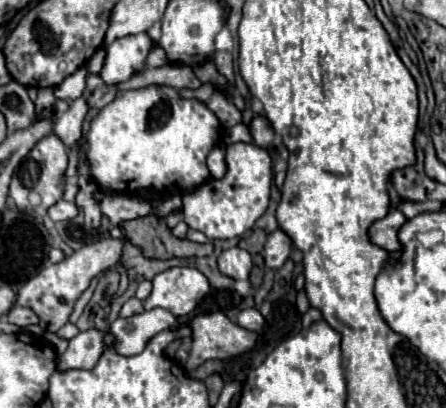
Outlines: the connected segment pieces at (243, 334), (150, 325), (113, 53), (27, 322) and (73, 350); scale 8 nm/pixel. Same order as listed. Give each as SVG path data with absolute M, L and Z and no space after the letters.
M222 312L200 314L188 320L192 330L192 348L188 352L186 370L196 370L212 358L238 356L256 344L256 334L230 322Z
M150 310L134 314L130 318L118 318L110 324L110 334L116 336L120 354L140 354L146 342L170 326L176 324L176 316L168 310Z
M148 32L116 38L112 44L106 46L104 66L98 76L108 86L126 82L126 78L130 78L130 74L138 70L138 66L144 66L144 60L152 46L154 40L148 36Z
M14 306L10 312L8 312L8 322L10 324L16 324L20 328L26 328L26 326L32 326L32 324L38 324L38 316L32 312L32 310L26 310L22 306Z
M86 330L74 336L68 342L66 352L58 358L58 370L78 370L78 368L94 368L98 358L102 356L102 338L104 334L98 330Z

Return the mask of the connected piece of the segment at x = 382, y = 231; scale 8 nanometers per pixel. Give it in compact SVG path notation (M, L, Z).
M392 208L382 220L376 220L368 228L370 242L388 252L396 252L398 250L398 226L402 226L402 222L406 222L406 216L400 210Z

